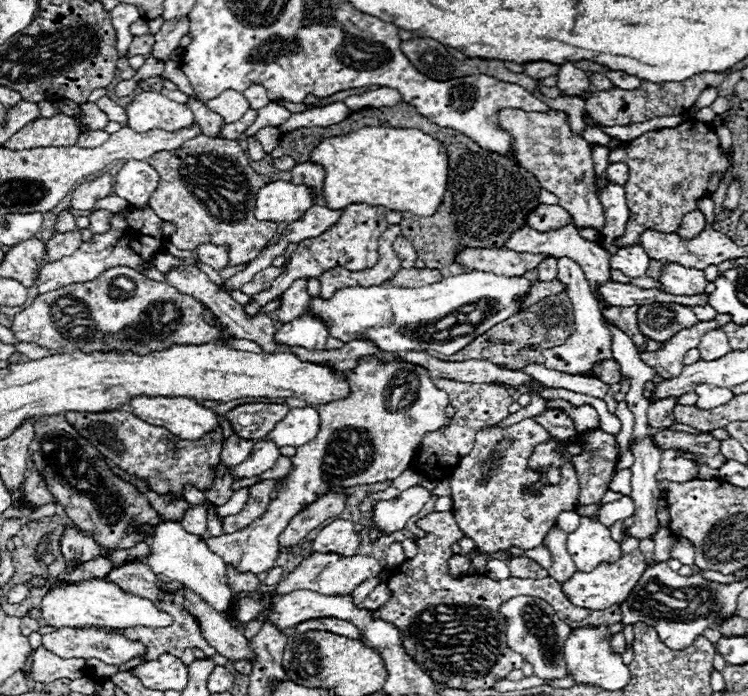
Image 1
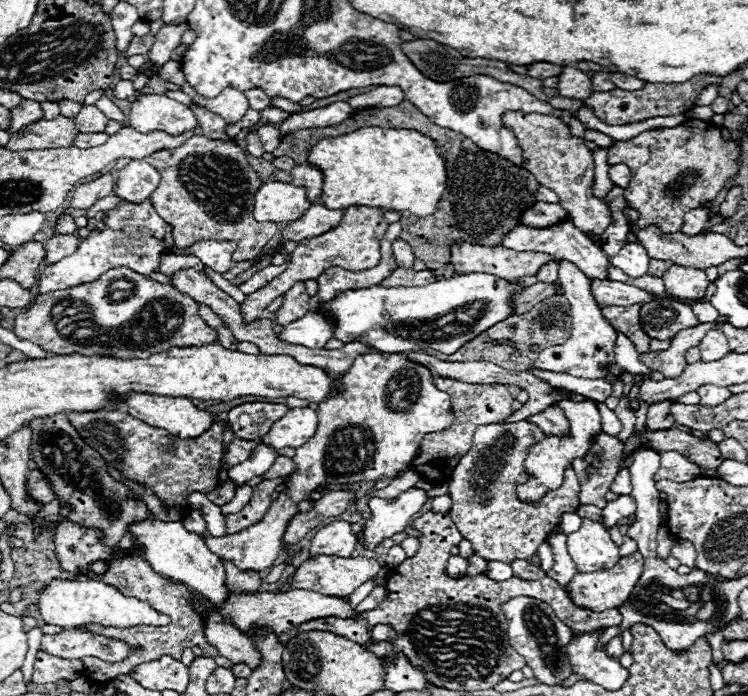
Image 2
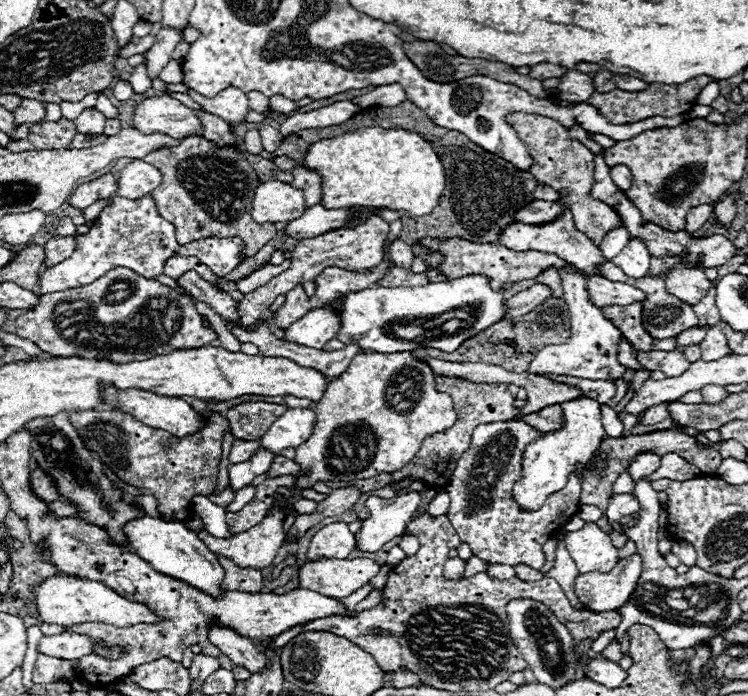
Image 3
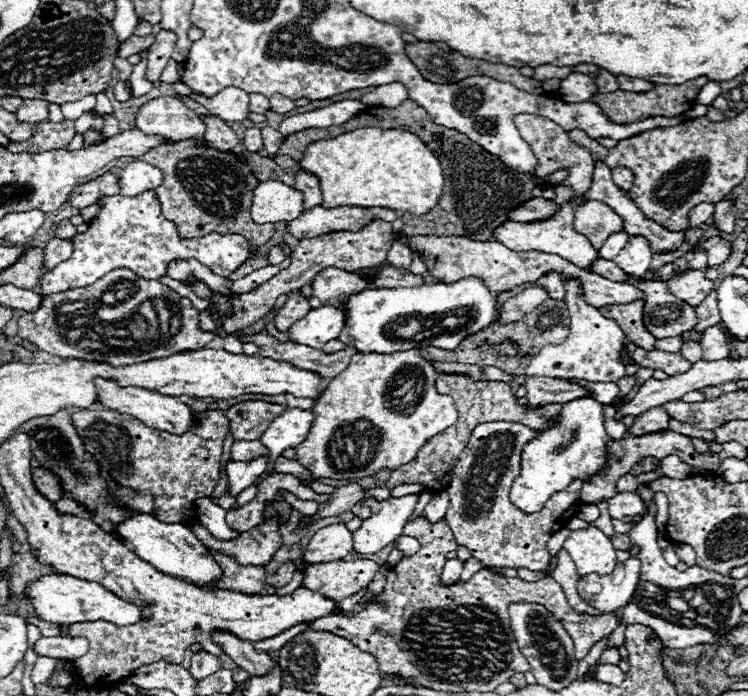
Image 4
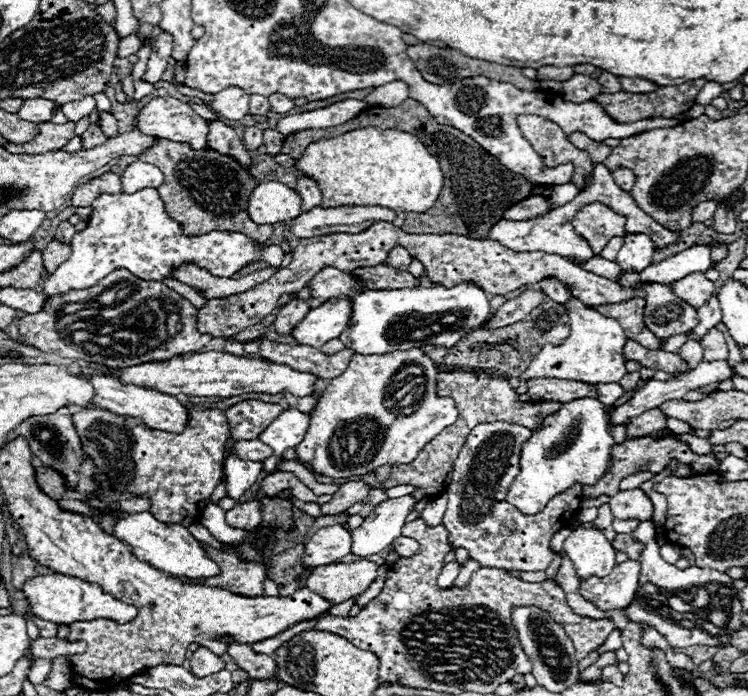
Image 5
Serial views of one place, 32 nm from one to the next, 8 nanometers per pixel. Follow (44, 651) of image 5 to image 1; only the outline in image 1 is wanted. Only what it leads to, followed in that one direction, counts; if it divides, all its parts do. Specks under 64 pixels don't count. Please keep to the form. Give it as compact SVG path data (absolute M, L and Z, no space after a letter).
M60 628L44 634L42 646L60 658L98 658L106 664L122 664L136 654L144 654L140 642L92 628Z

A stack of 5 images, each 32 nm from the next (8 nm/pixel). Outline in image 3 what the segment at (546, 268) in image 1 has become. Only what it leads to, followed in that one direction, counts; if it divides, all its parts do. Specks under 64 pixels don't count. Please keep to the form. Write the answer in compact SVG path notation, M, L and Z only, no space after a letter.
M549 267L544 270L544 274L542 276L538 276L538 280L536 282L540 282L540 284L548 284L550 288L552 288L552 296L554 298L562 298L562 280L560 280L560 274L556 272L556 268Z

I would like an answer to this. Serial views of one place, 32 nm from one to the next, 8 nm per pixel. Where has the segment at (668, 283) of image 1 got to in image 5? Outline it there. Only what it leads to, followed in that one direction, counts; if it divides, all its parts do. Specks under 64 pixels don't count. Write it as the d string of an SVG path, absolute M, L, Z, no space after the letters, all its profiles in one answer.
M702 272L688 274L686 278L674 282L674 284L672 284L672 290L676 292L678 298L686 300L686 302L692 304L694 308L704 306L704 304L710 300L710 296L716 294L716 286L714 286L714 282L706 280Z

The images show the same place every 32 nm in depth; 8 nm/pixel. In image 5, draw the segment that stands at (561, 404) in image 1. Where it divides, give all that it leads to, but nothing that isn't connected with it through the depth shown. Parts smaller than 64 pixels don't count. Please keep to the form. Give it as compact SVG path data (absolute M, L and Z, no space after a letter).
M726 360L702 362L698 368L680 378L672 378L666 382L650 380L636 392L636 396L632 396L626 404L620 406L606 406L598 400L570 400L568 404L562 404L560 410L554 412L552 416L546 416L542 420L542 426L534 428L532 436L522 444L520 474L512 480L508 488L508 502L514 504L526 516L534 516L536 512L542 512L546 508L552 496L572 488L572 484L580 486L596 484L606 474L614 448L610 426L626 424L626 420L640 416L646 410L658 408L662 402L678 400L688 390L696 390L712 382L722 382L730 376L732 370Z

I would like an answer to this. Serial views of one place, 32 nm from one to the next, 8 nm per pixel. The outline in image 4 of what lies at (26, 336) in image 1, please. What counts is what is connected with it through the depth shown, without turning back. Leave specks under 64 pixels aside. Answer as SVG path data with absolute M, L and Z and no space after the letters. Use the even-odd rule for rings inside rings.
M126 268L112 270L90 288L44 296L40 310L24 314L18 320L18 336L38 350L60 358L96 360L112 366L128 366L176 352L200 350L214 340L212 332L198 328L198 310L188 298L182 298L158 280L144 280ZM118 282L122 282L122 302L104 304L100 296Z

